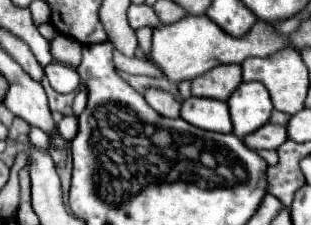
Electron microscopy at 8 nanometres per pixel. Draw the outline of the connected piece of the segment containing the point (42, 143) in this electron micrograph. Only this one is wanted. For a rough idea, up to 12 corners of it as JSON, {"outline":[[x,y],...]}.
{"outline":[[38,127],[29,132],[30,140],[37,148],[46,150],[49,138]]}

